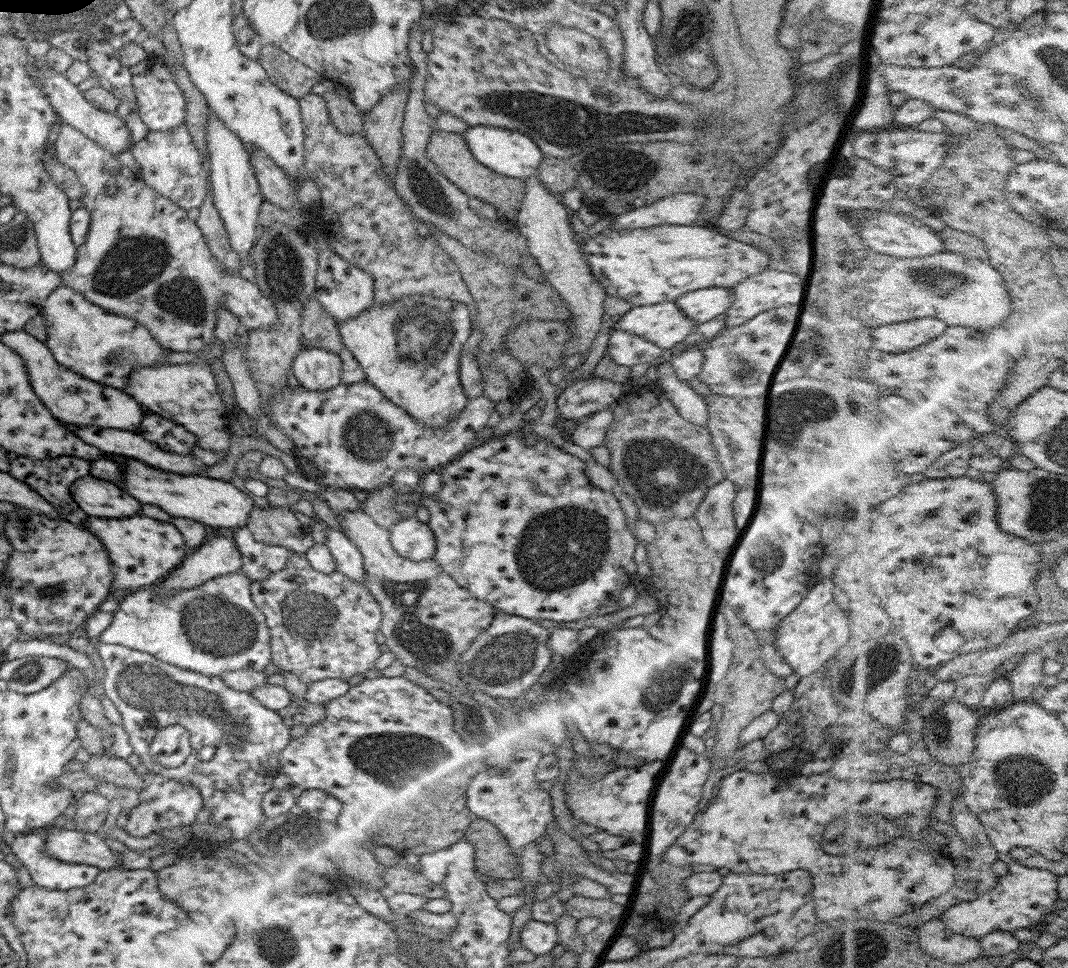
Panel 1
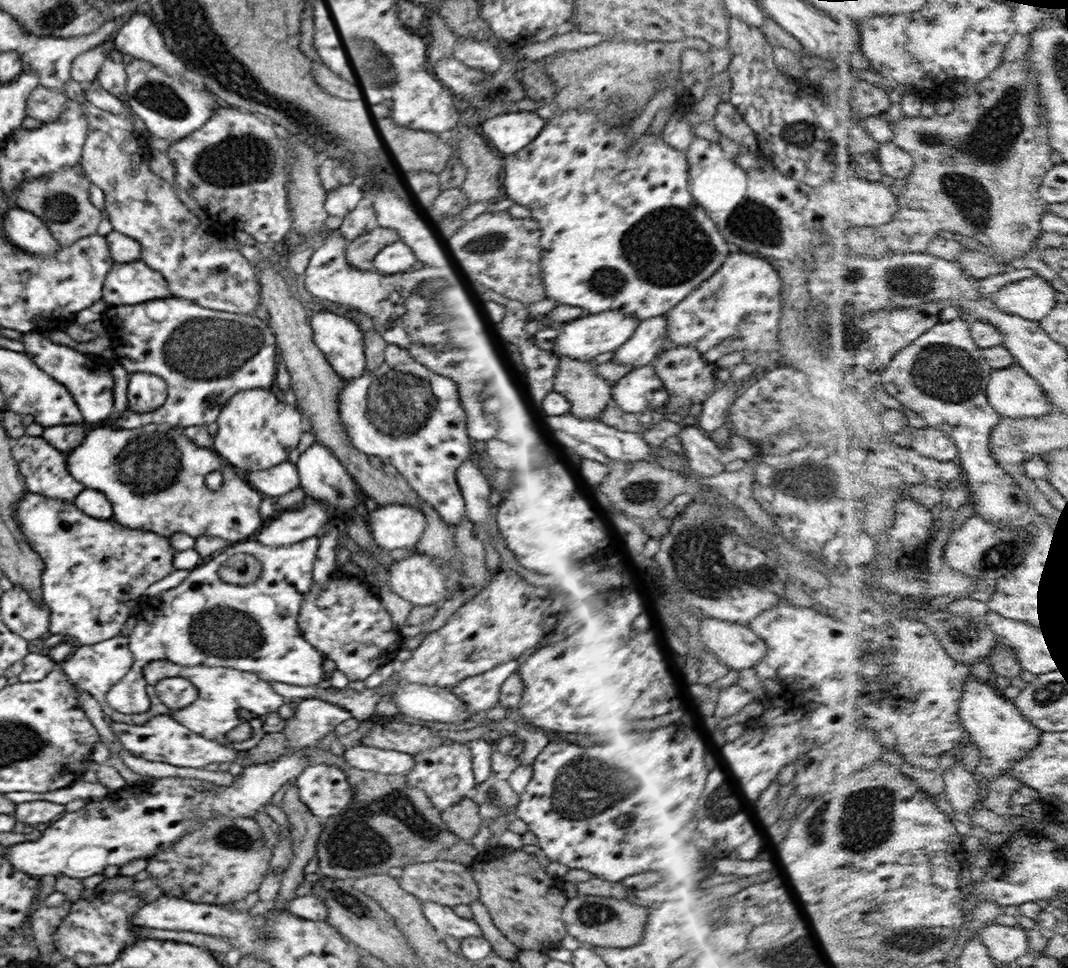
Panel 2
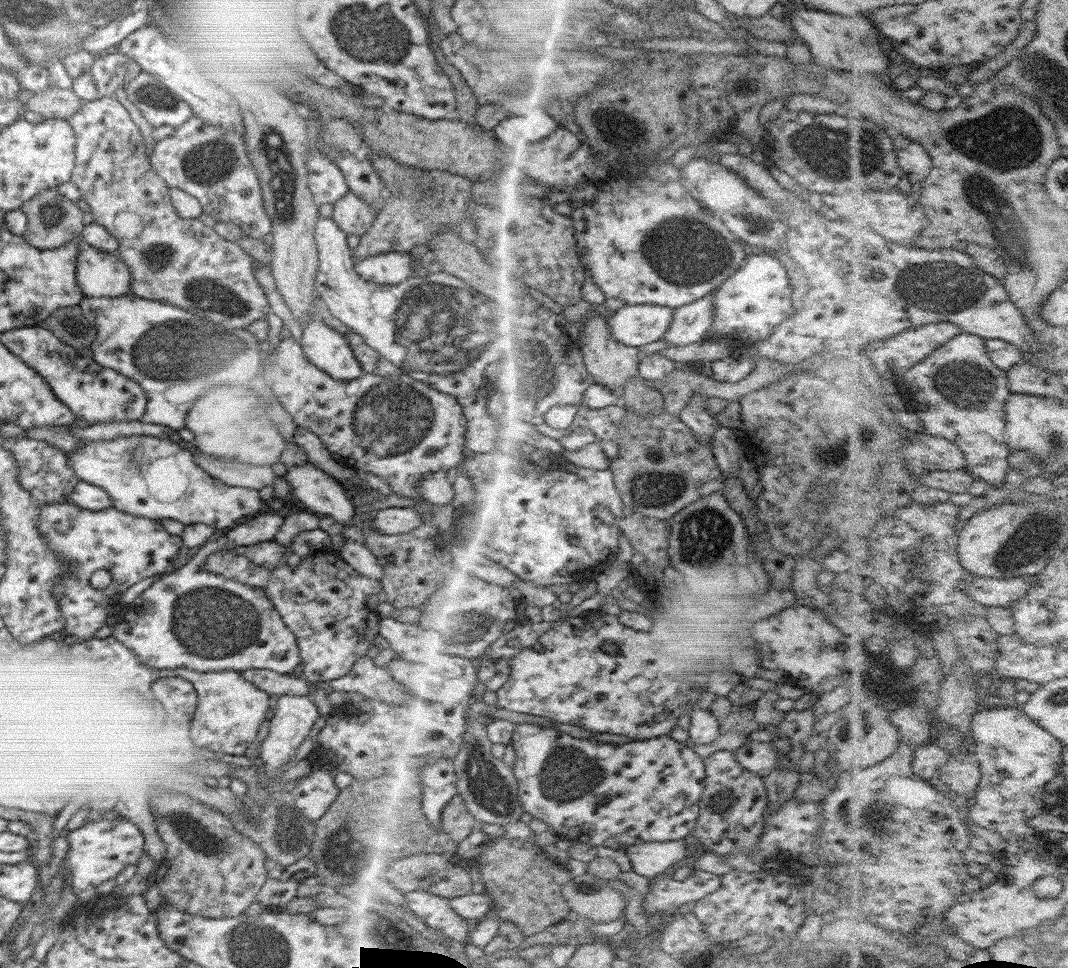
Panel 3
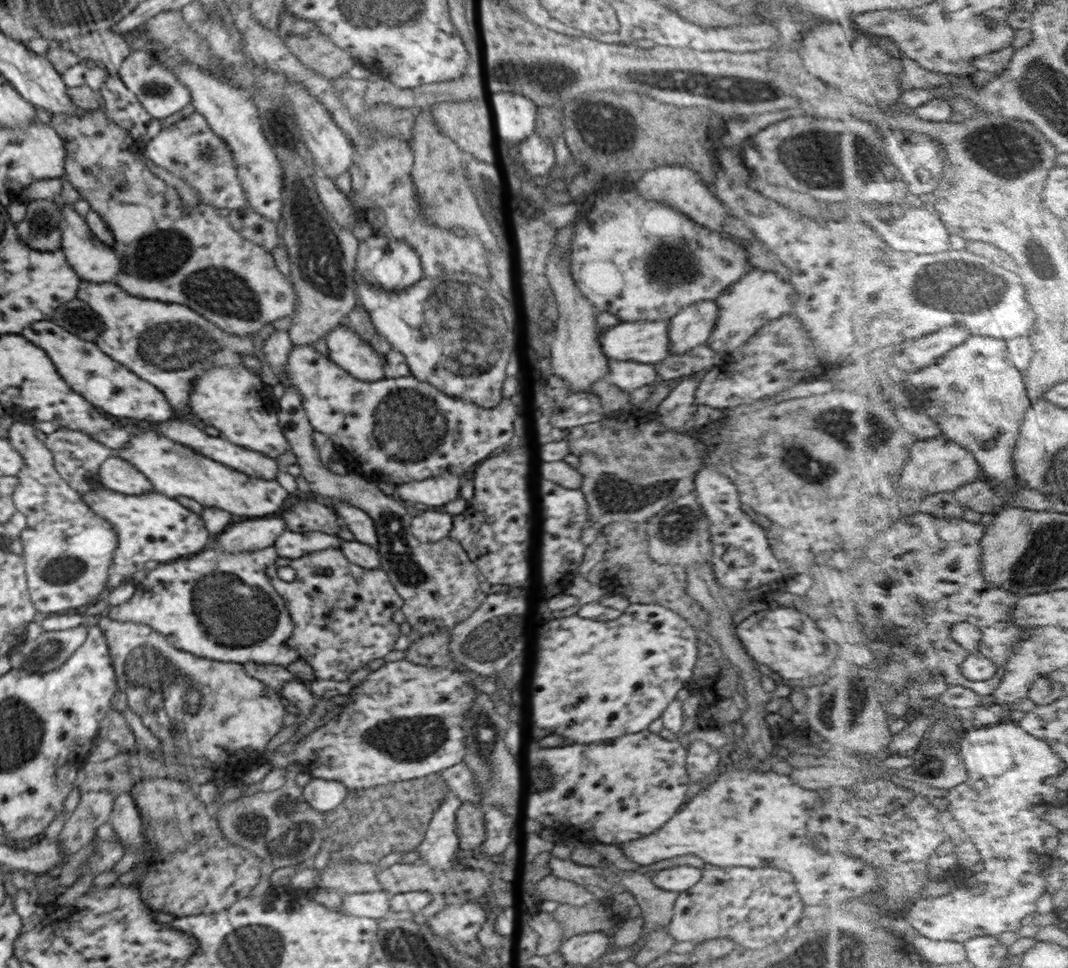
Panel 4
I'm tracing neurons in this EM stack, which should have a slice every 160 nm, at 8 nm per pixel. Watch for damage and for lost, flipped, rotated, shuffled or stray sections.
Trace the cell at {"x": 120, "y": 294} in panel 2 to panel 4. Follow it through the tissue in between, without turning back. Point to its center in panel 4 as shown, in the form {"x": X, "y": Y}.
{"x": 95, "y": 262}

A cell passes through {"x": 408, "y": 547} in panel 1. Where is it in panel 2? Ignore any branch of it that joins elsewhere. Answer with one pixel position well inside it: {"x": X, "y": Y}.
{"x": 391, "y": 528}

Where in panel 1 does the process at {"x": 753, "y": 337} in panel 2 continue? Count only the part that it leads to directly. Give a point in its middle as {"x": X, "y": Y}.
{"x": 775, "y": 289}

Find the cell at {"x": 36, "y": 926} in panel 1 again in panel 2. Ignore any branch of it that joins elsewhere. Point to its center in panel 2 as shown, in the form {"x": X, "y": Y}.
{"x": 95, "y": 932}

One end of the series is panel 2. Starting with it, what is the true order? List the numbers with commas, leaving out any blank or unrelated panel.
2, 3, 4, 1

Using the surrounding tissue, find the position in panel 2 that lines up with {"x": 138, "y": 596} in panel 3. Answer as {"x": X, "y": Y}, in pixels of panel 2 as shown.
{"x": 141, "y": 602}

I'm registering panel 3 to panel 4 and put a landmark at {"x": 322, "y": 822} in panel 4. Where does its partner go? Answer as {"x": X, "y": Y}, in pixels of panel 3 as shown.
{"x": 319, "y": 825}

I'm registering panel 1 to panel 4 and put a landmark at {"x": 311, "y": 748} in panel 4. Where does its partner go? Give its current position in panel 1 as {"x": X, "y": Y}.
{"x": 310, "y": 760}

